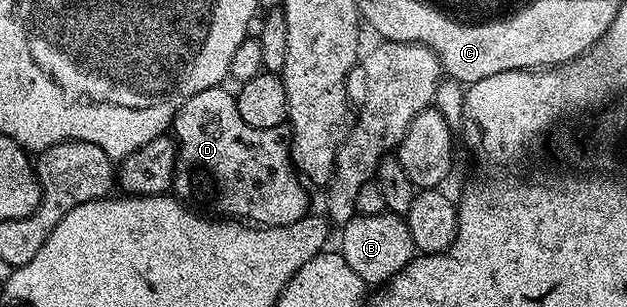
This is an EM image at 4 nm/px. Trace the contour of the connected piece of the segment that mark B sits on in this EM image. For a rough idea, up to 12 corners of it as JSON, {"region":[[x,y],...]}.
{"region":[[358,212],[339,253],[366,284],[415,256],[400,214]]}

